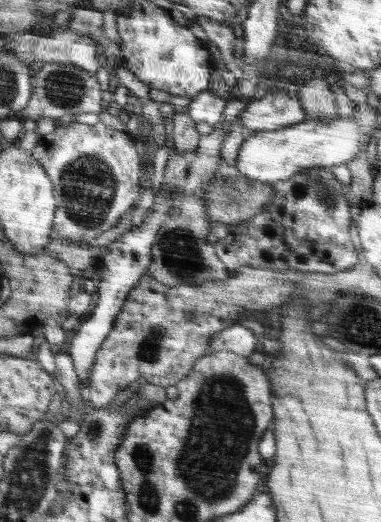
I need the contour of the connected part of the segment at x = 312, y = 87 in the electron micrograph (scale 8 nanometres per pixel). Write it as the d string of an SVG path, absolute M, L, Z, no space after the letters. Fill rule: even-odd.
M317 77L311 82L301 82L297 97L307 121L333 120L339 115L331 82L326 77L322 80Z

